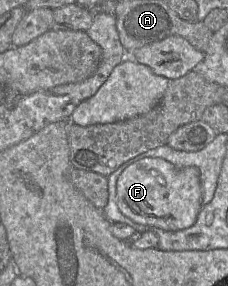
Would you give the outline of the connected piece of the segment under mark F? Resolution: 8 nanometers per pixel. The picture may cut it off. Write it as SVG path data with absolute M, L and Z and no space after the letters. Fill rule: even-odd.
M162 158L139 159L130 164L117 180L117 206L122 214L138 224L165 231L191 227L203 207L202 195L197 167L177 168Z

